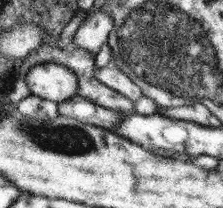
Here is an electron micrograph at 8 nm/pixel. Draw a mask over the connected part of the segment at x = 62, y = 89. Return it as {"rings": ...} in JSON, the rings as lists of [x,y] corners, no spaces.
{"rings":[[[41,62],[32,65],[25,74],[25,85],[30,95],[59,103],[76,95],[76,75],[64,65]]]}

